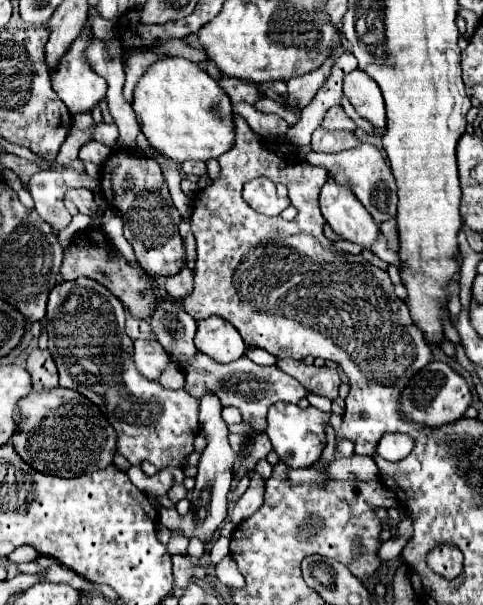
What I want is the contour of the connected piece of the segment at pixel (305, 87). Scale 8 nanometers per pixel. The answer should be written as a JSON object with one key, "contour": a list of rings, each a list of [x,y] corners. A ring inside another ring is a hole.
{"contour":[[[342,41],[342,45],[338,45],[336,49],[334,49],[334,53],[328,57],[328,61],[320,67],[320,69],[316,69],[316,71],[312,71],[310,75],[302,75],[302,77],[294,77],[294,79],[290,79],[286,85],[288,85],[288,105],[292,105],[292,107],[296,107],[296,109],[304,109],[310,101],[312,101],[312,97],[316,95],[316,91],[324,85],[324,81],[328,79],[328,75],[330,75],[330,69],[332,69],[332,65],[334,65],[334,61],[340,57],[344,53],[344,41]]]}

